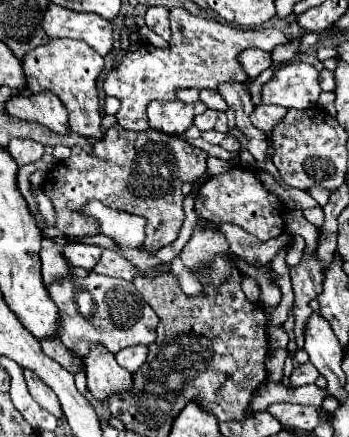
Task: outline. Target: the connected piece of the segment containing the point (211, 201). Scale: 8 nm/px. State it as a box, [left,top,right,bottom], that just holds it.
[196,166,284,242]

